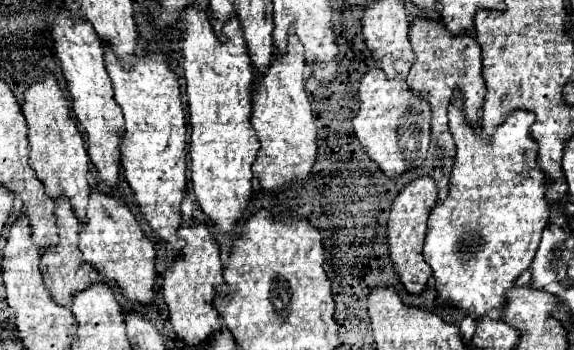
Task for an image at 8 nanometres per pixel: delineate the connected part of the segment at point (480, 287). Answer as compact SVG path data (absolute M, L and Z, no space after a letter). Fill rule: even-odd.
M456 89L454 99L448 107L448 119L456 143L456 157L450 173L448 195L442 203L436 203L432 207L428 217L424 259L432 267L436 289L442 299L460 309L474 311L480 319L490 309L502 307L506 299L504 291L514 287L516 277L530 267L542 231L548 227L550 203L546 199L546 191L552 187L552 183L538 165L538 145L530 135L534 125L534 115L530 111L512 111L504 119L504 123L496 127L494 135L484 135L482 127L474 127L472 123L468 123L462 109L462 95Z

